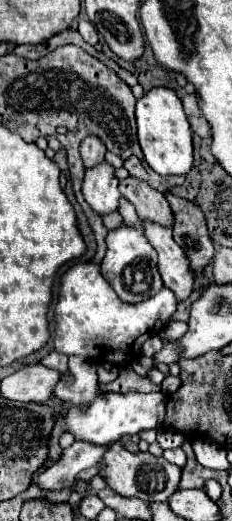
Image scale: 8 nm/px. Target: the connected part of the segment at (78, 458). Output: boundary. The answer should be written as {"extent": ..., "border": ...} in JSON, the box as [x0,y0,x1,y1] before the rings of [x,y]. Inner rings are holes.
{"extent":[33,443,107,491],"border":[[[73,443],[69,449],[61,453],[61,459],[49,465],[43,473],[33,477],[33,485],[47,491],[71,489],[79,471],[95,467],[107,447],[91,447],[89,443]]]}

